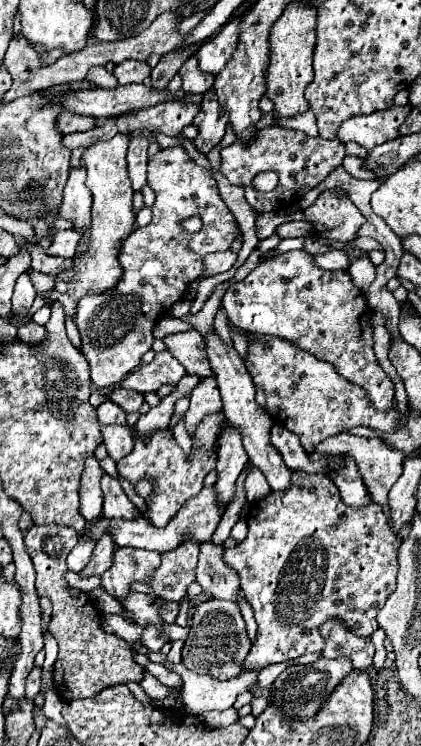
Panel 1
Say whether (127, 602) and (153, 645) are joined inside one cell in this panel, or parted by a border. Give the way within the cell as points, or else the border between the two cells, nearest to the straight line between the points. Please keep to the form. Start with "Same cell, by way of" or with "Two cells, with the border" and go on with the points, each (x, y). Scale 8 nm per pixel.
Two cells, with the border (143, 628), (146, 625), (153, 624), (153, 626), (156, 626), (157, 630), (160, 633), (162, 633)

